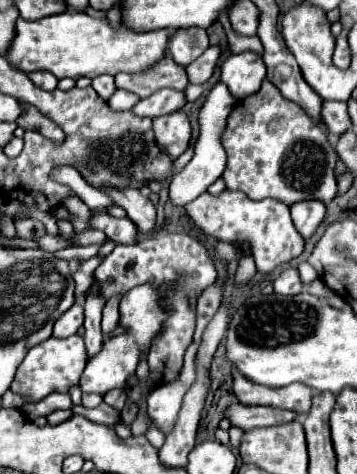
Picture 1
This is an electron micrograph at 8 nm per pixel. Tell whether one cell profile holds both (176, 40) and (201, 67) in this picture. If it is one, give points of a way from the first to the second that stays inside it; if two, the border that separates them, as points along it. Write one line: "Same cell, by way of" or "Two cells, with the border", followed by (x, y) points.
Two cells, with the border (185, 67), (188, 66), (188, 64), (194, 62), (196, 58), (199, 58), (211, 45)

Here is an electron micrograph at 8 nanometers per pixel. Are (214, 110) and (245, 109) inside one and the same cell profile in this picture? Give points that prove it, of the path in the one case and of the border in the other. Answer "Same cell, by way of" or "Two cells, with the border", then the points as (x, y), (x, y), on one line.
Two cells, with the border (221, 178), (227, 164), (227, 156), (220, 138), (223, 129), (226, 127), (227, 117), (234, 109), (237, 101)

